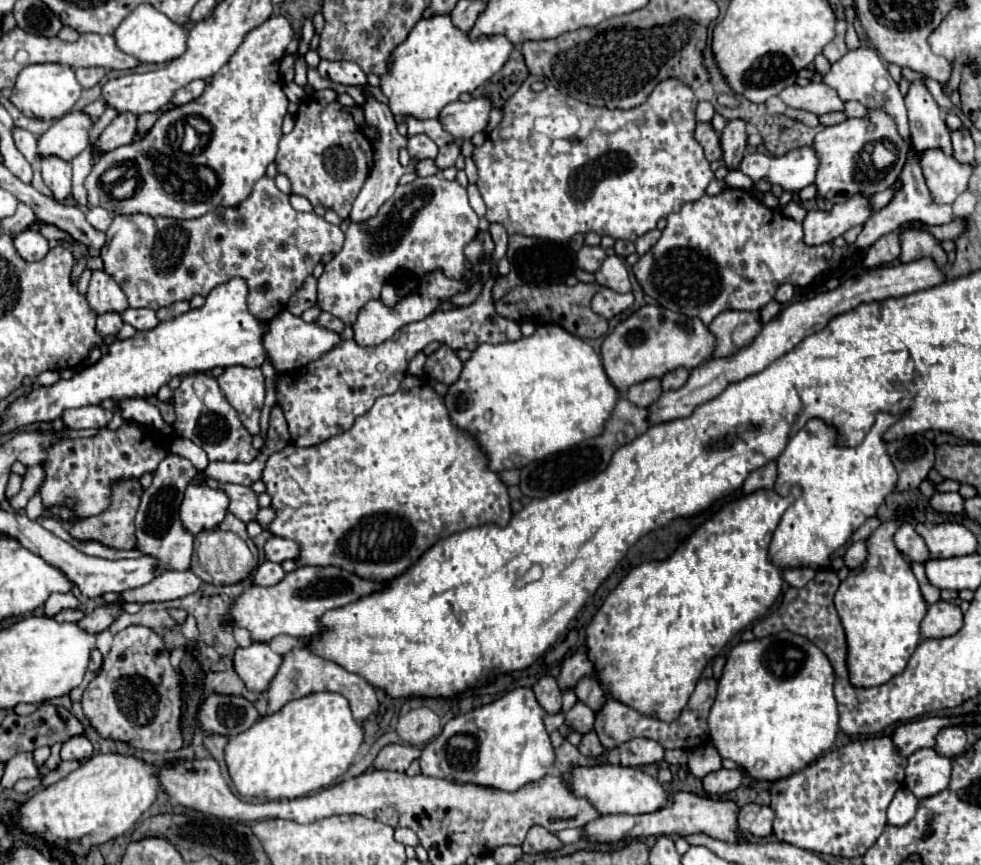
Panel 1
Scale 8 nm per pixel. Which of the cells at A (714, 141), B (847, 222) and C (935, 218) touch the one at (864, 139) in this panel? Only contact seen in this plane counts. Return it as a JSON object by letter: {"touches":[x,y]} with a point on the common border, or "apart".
{"A":"apart","B":{"touches":[852,196]},"C":{"touches":[905,163]}}

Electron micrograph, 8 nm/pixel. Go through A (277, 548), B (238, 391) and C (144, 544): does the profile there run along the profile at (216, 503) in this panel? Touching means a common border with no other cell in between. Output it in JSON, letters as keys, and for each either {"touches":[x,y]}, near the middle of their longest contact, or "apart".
{"A":"apart","B":"apart","C":{"touches":[179,511]}}

